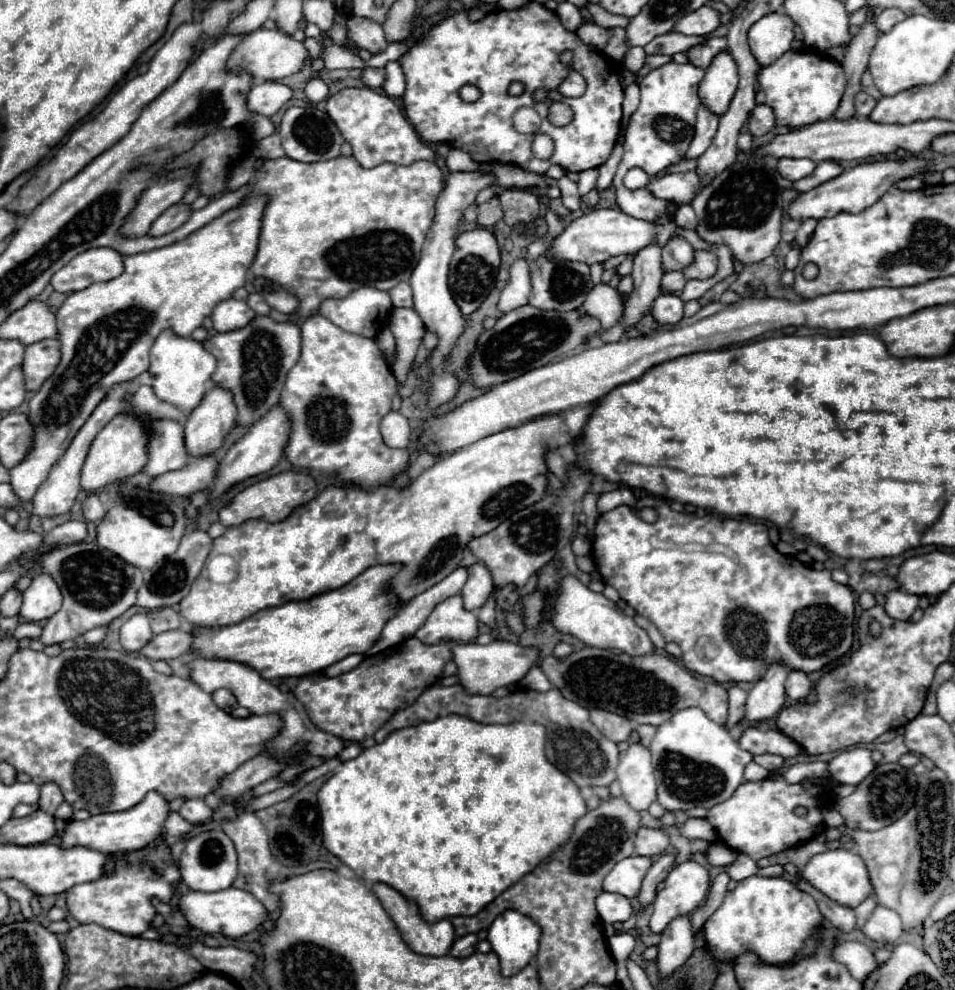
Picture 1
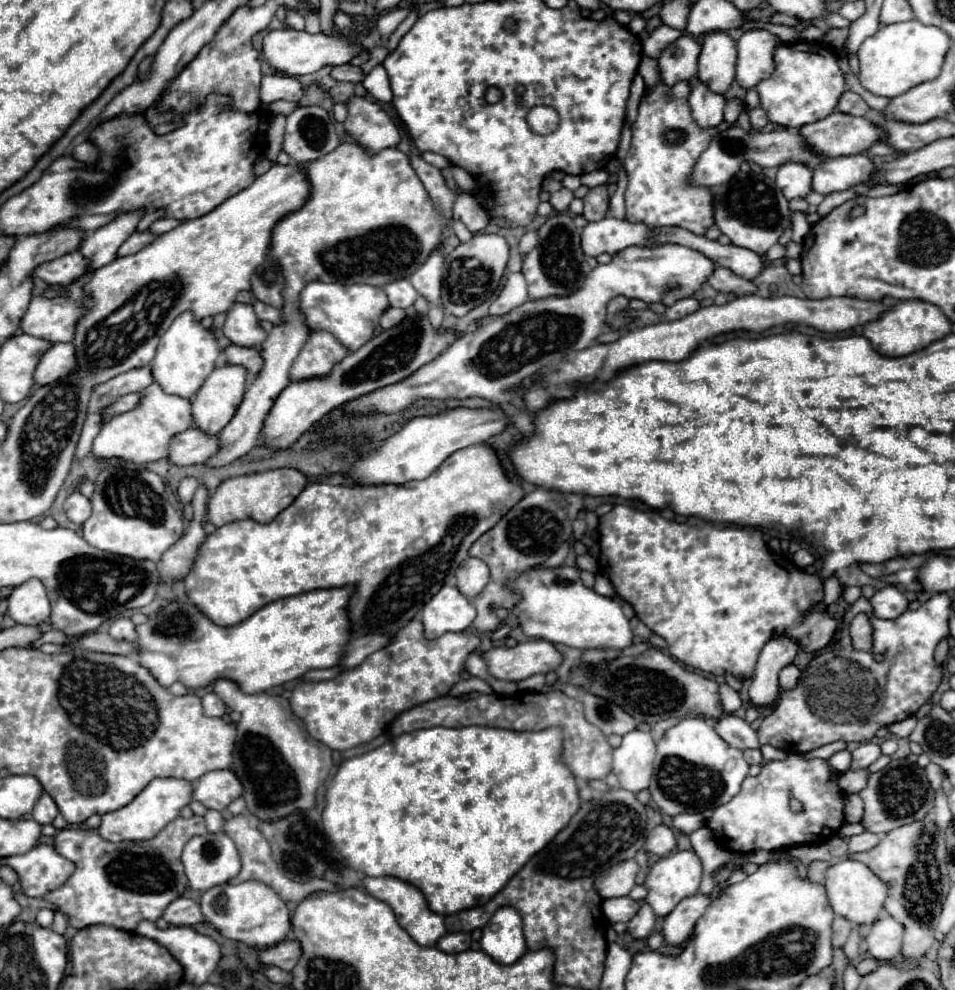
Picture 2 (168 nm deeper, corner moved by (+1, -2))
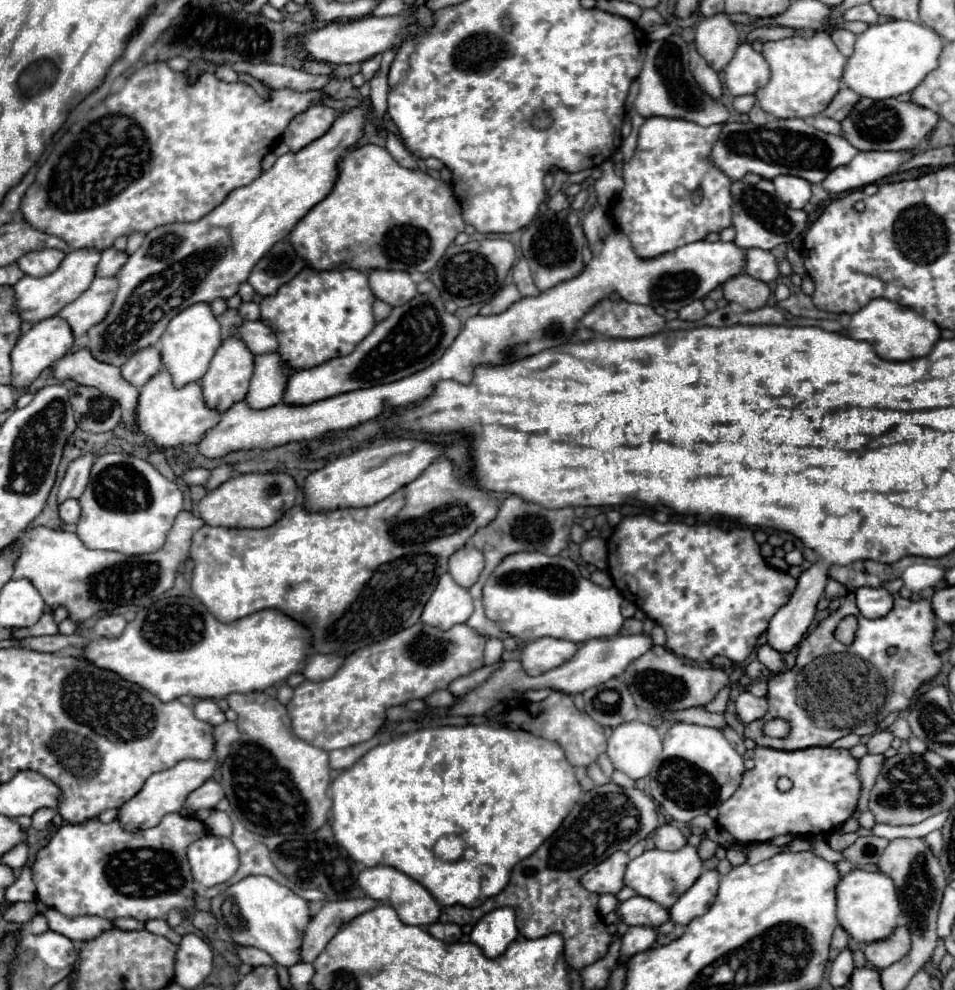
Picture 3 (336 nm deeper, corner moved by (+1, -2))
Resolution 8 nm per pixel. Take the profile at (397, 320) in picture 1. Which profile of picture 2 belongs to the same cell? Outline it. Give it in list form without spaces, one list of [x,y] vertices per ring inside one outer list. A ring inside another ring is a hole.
[[[386,309],[384,311],[384,315],[382,315],[382,319],[380,319],[380,325],[382,325],[382,329],[392,329],[392,325],[398,325],[400,321],[404,321],[404,317],[406,317],[406,311],[404,309]]]

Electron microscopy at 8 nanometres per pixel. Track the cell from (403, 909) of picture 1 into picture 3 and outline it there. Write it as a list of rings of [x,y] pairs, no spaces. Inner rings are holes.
[[[374,865],[374,867],[366,867],[360,877],[358,877],[360,887],[364,889],[364,893],[370,899],[376,899],[384,905],[390,905],[396,909],[398,917],[408,923],[408,925],[430,925],[434,921],[438,921],[440,915],[440,905],[438,901],[428,893],[428,889],[424,889],[418,881],[410,879],[406,873],[388,867],[388,865]]]

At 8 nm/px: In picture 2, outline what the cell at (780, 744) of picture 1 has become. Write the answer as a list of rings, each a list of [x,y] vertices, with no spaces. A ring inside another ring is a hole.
[[[724,715],[722,719],[718,719],[716,731],[728,745],[732,745],[740,751],[762,747],[760,739],[756,737],[756,729],[750,727],[750,723],[746,723],[744,719],[740,719],[736,715]]]

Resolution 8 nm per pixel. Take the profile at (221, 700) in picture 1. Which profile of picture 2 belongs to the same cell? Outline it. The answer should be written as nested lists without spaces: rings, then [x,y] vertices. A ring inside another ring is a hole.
[[[206,693],[202,697],[202,707],[204,707],[204,713],[210,717],[224,717],[226,715],[226,705],[216,693]]]

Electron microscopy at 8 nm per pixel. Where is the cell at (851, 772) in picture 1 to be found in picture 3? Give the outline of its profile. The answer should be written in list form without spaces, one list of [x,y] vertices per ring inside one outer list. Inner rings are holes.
[[[884,729],[884,731],[876,731],[870,739],[868,739],[868,753],[884,753],[886,749],[890,749],[890,743],[894,739],[894,733]]]

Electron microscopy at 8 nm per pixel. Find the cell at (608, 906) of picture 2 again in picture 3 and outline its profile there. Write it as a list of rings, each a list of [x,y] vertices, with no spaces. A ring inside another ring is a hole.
[[[632,897],[620,903],[620,915],[626,925],[652,925],[652,929],[660,927],[670,919],[668,909],[656,905],[656,901],[648,901],[646,897]]]

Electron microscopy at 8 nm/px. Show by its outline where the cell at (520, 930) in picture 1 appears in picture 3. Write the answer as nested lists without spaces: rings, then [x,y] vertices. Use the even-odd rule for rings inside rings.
[[[494,909],[492,913],[486,913],[470,933],[470,941],[482,947],[484,955],[490,959],[500,957],[516,939],[518,929],[512,909]]]

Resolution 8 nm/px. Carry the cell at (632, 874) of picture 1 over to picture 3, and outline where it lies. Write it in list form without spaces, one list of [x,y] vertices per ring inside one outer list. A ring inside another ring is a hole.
[[[616,851],[612,853],[612,857],[604,859],[600,865],[584,873],[584,877],[580,877],[580,885],[584,885],[588,891],[598,893],[598,895],[602,893],[616,895],[624,887],[622,877],[624,877],[624,869],[628,861],[630,861],[628,853]]]

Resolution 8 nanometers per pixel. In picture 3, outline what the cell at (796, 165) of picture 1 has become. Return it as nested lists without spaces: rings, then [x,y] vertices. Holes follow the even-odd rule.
[[[780,175],[772,183],[776,187],[776,195],[792,209],[802,209],[810,199],[810,183],[800,177]]]

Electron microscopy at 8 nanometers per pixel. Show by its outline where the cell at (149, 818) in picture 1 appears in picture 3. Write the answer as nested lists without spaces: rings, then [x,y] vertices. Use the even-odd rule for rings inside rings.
[[[210,757],[208,761],[196,761],[196,759],[182,759],[178,761],[172,769],[154,773],[144,787],[140,789],[140,793],[136,793],[136,797],[132,797],[128,803],[122,805],[120,809],[120,823],[124,829],[128,831],[138,831],[138,829],[148,829],[160,823],[160,819],[172,811],[180,811],[186,797],[198,789],[200,785],[204,785],[204,781],[208,781],[218,769],[218,759]]]

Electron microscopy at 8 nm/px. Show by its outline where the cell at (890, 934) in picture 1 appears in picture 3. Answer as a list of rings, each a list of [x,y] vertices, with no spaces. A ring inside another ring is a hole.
[[[900,925],[900,927],[896,927],[896,931],[892,933],[890,939],[866,945],[864,947],[864,955],[866,955],[868,963],[874,969],[880,971],[880,969],[884,969],[884,967],[900,961],[900,957],[906,957],[910,945],[912,945],[910,933],[908,933],[906,927]]]

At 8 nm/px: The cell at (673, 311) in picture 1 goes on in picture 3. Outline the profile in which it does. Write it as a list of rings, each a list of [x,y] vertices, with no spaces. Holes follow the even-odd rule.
[[[692,301],[684,309],[680,309],[678,315],[680,315],[680,319],[686,319],[686,321],[698,321],[706,315],[706,309],[704,309],[702,301]]]

